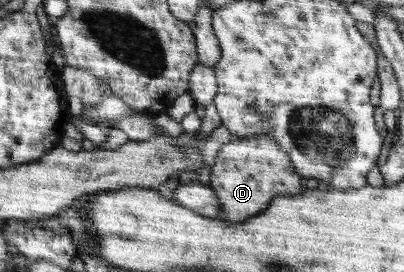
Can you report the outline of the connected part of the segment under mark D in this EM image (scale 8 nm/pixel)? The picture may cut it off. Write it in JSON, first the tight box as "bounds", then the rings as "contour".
{"bounds":[208,135,301,223],"contour":[[[270,135],[250,138],[233,138],[222,146],[212,168],[208,182],[219,198],[220,216],[214,220],[240,223],[267,210],[271,201],[279,196],[296,196],[300,193],[301,174],[296,174],[288,154],[278,148]]]}

